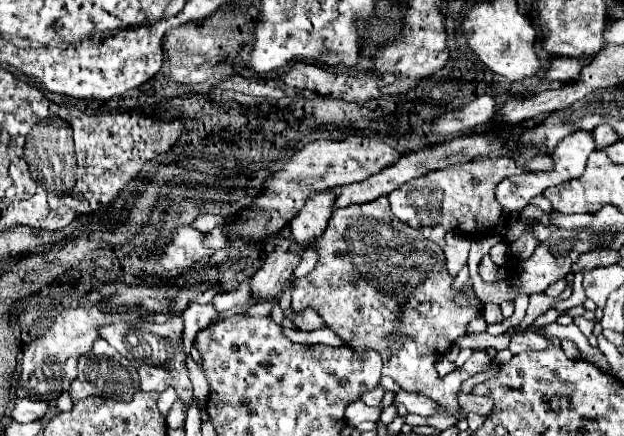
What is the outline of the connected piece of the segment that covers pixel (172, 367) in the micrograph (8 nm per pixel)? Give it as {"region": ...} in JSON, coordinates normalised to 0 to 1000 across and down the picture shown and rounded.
{"region":[[[274,732],[271,741],[261,745],[258,764],[252,755],[252,778],[248,787],[242,782],[232,782],[220,796],[213,796],[207,782],[204,782],[204,768],[210,759],[210,750],[204,755],[200,745],[184,745],[178,750],[184,764],[178,759],[165,759],[168,764],[168,778],[178,782],[178,791],[184,791],[184,800],[200,814],[223,851],[223,865],[226,865],[226,892],[229,897],[264,897],[268,888],[277,888],[284,897],[284,906],[296,929],[306,924],[309,915],[309,883],[303,874],[303,856],[300,856],[300,842],[296,842],[296,810],[293,810],[293,796],[290,796],[290,782],[284,778],[284,732]]]}

